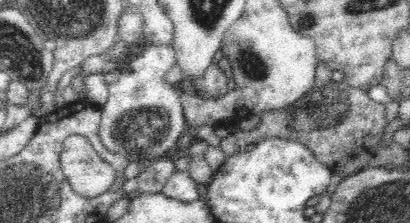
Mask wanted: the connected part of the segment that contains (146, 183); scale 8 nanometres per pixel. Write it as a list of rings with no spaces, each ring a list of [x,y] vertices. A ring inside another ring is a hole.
[[[164,155],[156,161],[146,162],[144,171],[132,182],[126,182],[123,189],[123,197],[134,191],[146,193],[163,193],[162,187],[168,179],[175,173],[175,161],[170,156]]]

